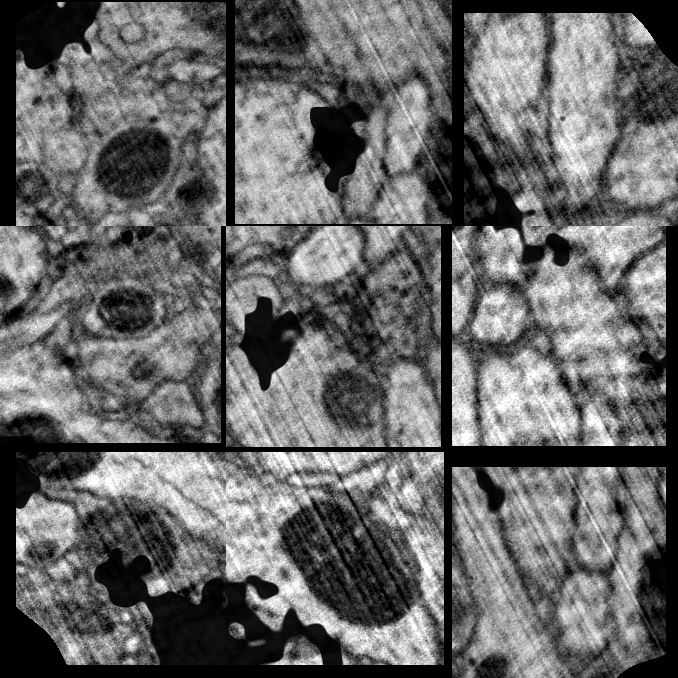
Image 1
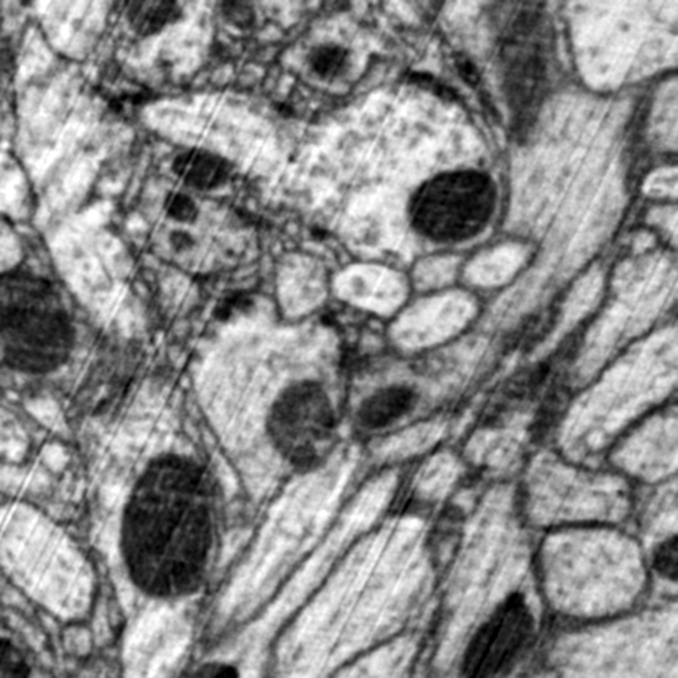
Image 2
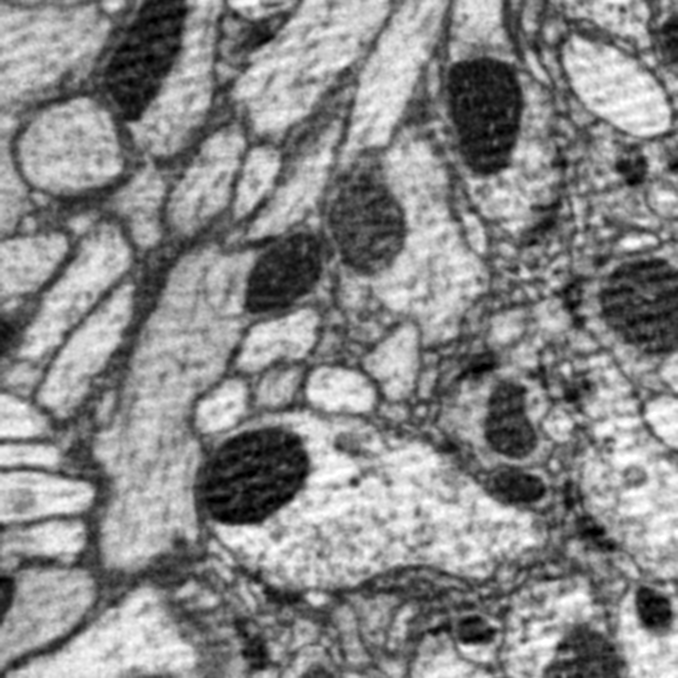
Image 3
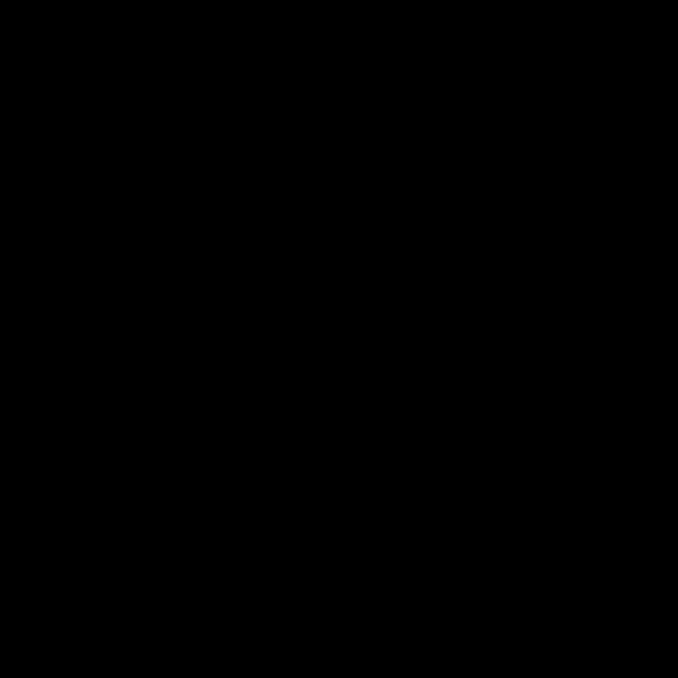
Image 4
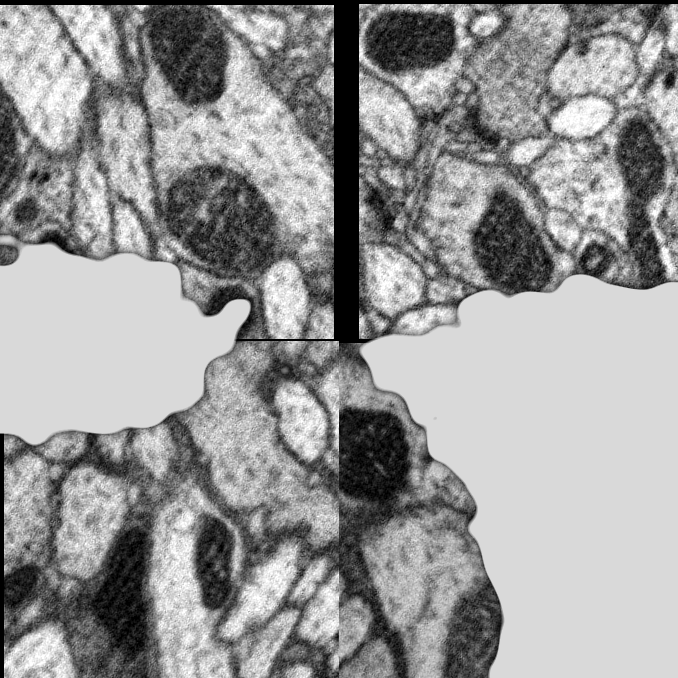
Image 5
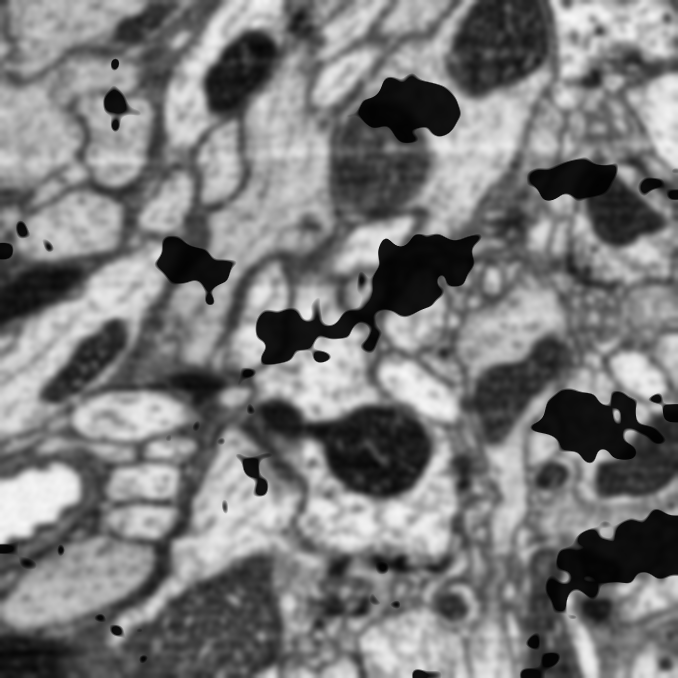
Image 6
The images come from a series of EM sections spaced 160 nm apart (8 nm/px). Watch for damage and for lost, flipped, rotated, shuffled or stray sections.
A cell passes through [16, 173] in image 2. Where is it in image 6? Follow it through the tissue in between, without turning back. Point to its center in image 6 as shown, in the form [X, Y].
[636, 373]

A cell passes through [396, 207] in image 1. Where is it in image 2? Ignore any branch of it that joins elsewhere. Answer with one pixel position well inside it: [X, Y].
[425, 321]

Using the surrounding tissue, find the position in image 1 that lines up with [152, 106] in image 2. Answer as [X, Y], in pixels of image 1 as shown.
[35, 312]

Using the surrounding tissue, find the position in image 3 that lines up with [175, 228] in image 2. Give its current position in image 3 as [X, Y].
[518, 425]

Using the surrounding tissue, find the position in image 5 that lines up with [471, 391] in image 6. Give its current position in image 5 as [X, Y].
[478, 266]

